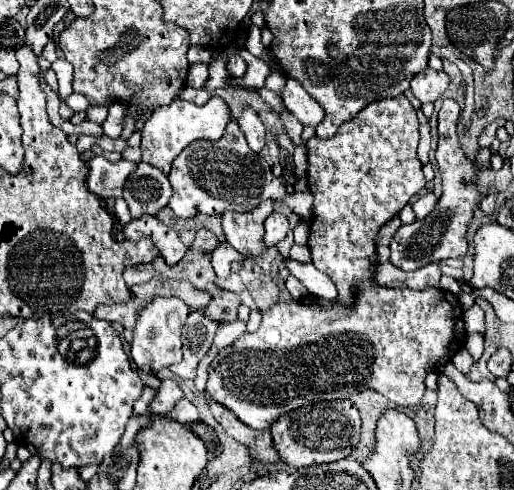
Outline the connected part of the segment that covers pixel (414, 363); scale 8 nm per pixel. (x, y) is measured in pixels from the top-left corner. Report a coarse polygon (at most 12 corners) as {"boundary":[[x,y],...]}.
{"boundary":[[381,99],[307,141],[309,249],[337,297],[263,311],[207,395],[257,431],[373,389],[415,407],[459,299],[375,281],[425,187]]}

